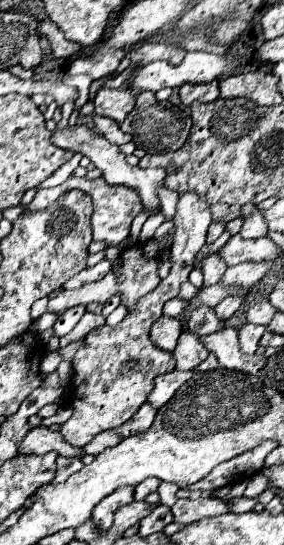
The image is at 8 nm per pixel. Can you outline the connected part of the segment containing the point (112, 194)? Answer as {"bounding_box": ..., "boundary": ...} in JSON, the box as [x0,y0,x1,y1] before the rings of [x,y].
{"bounding_box":[24,176,142,246],"boundary":[[[70,176],[64,184],[56,186],[56,188],[46,188],[46,190],[38,190],[34,200],[30,202],[30,206],[24,212],[36,212],[36,210],[44,210],[50,204],[50,196],[54,194],[64,194],[66,190],[82,190],[86,194],[92,196],[94,202],[94,214],[92,214],[92,230],[94,230],[94,240],[104,240],[106,244],[114,246],[122,240],[128,238],[130,234],[130,224],[132,220],[142,212],[142,202],[138,198],[136,190],[130,190],[128,186],[110,186],[104,182],[104,178],[96,178],[96,180],[88,180],[88,178],[76,178]]]}

